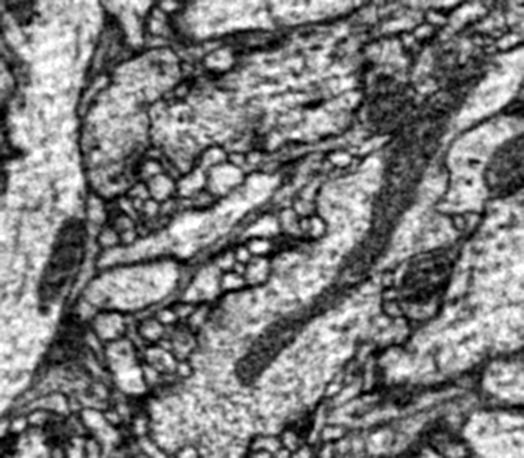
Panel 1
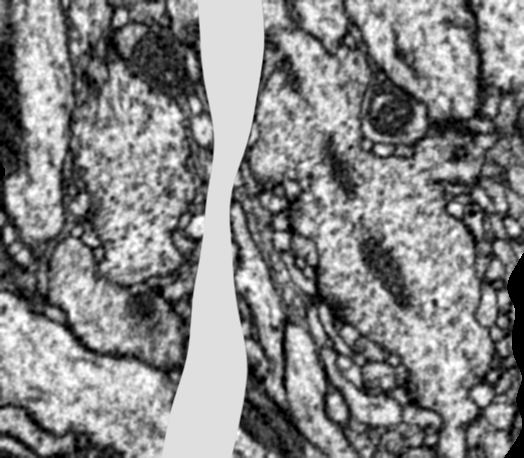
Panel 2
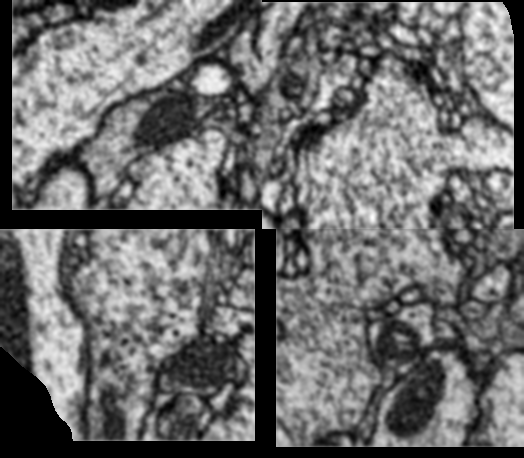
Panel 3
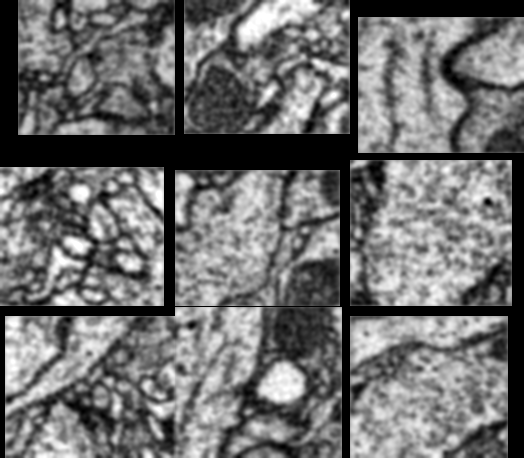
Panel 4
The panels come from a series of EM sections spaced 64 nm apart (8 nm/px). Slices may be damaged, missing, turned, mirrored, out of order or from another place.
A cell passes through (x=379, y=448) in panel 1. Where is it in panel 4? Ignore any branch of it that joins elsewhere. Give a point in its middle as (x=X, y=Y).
(x=81, y=79)

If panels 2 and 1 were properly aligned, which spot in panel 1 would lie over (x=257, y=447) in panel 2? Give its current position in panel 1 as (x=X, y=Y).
(x=45, y=251)

